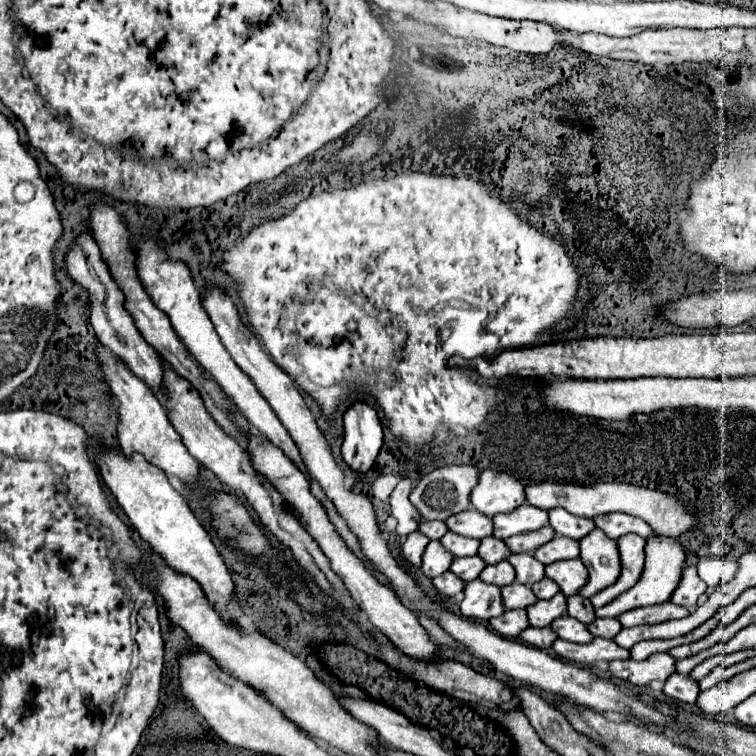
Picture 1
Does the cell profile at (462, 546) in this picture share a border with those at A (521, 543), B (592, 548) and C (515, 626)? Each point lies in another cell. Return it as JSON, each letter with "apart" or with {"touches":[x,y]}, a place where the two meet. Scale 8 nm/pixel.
{"A":"apart","B":"apart","C":"apart"}

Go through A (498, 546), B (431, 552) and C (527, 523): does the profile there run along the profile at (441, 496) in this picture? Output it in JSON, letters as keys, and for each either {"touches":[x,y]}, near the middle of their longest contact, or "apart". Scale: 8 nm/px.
{"A":"apart","B":"apart","C":"apart"}

